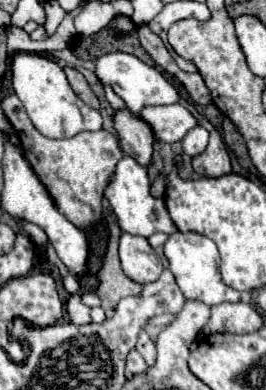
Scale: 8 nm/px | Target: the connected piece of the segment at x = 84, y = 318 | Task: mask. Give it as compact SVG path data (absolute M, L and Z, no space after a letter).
M72 294L66 302L66 310L72 324L90 324L90 308L82 302L80 294Z

